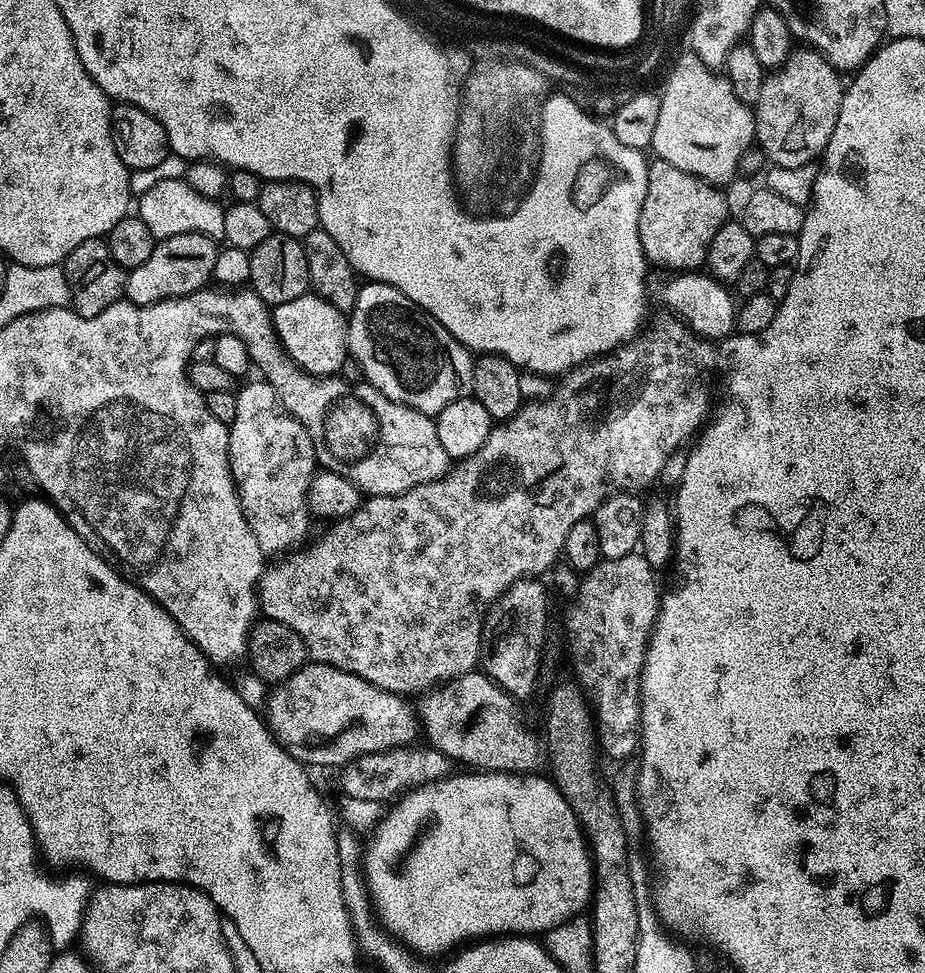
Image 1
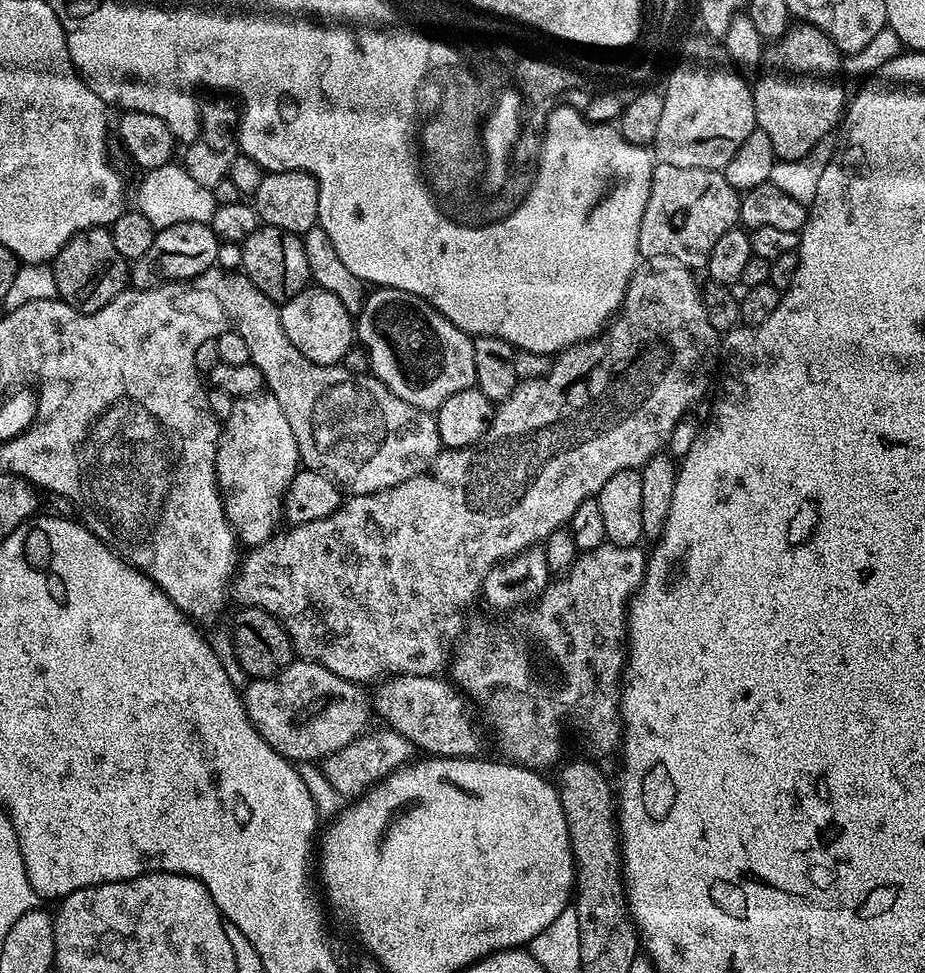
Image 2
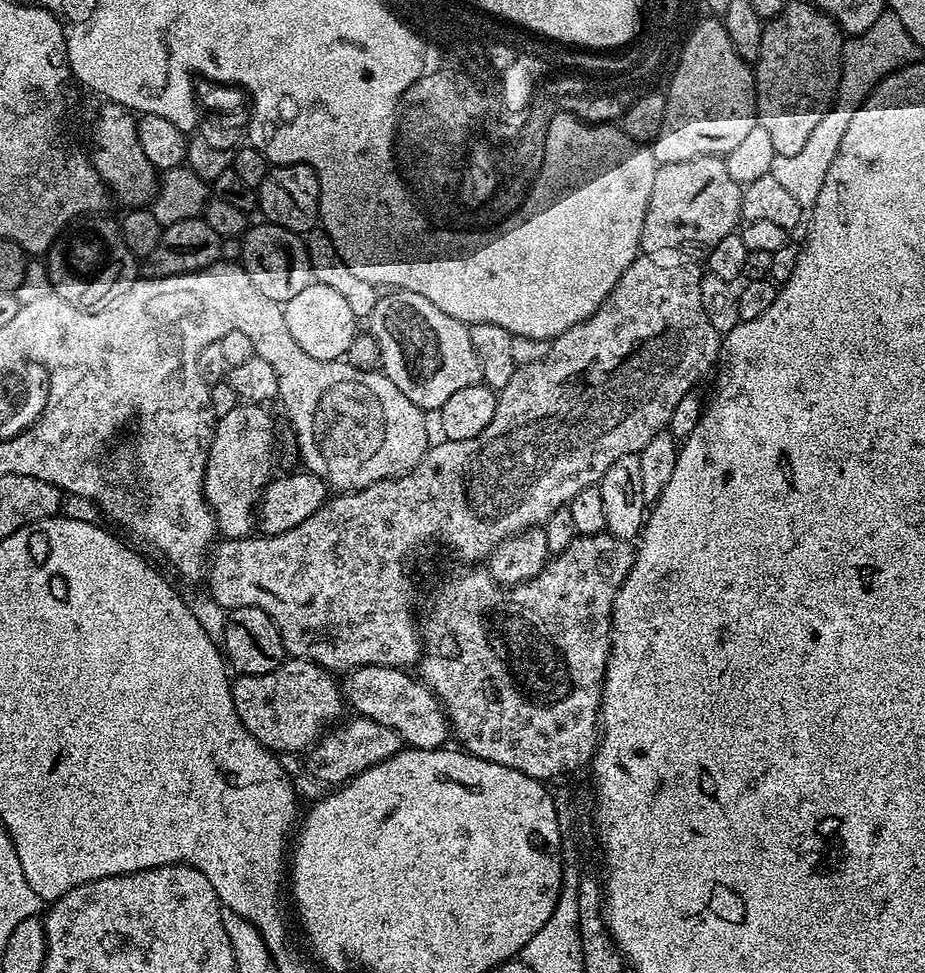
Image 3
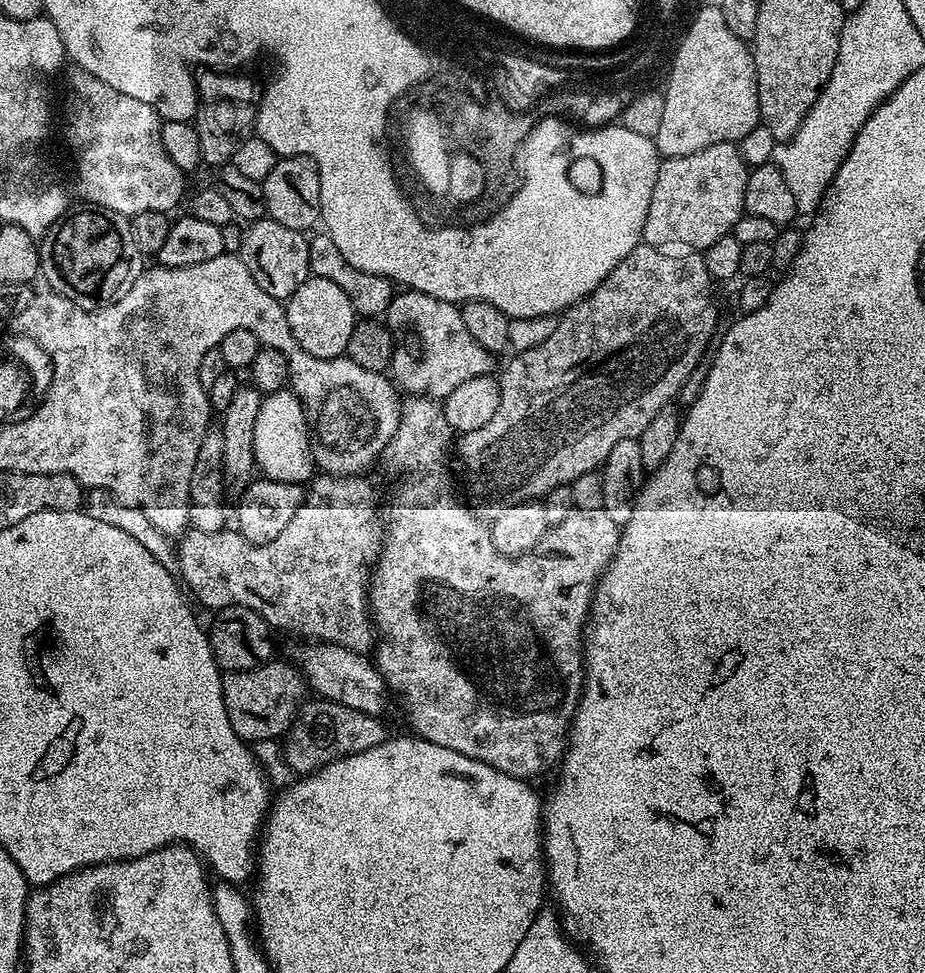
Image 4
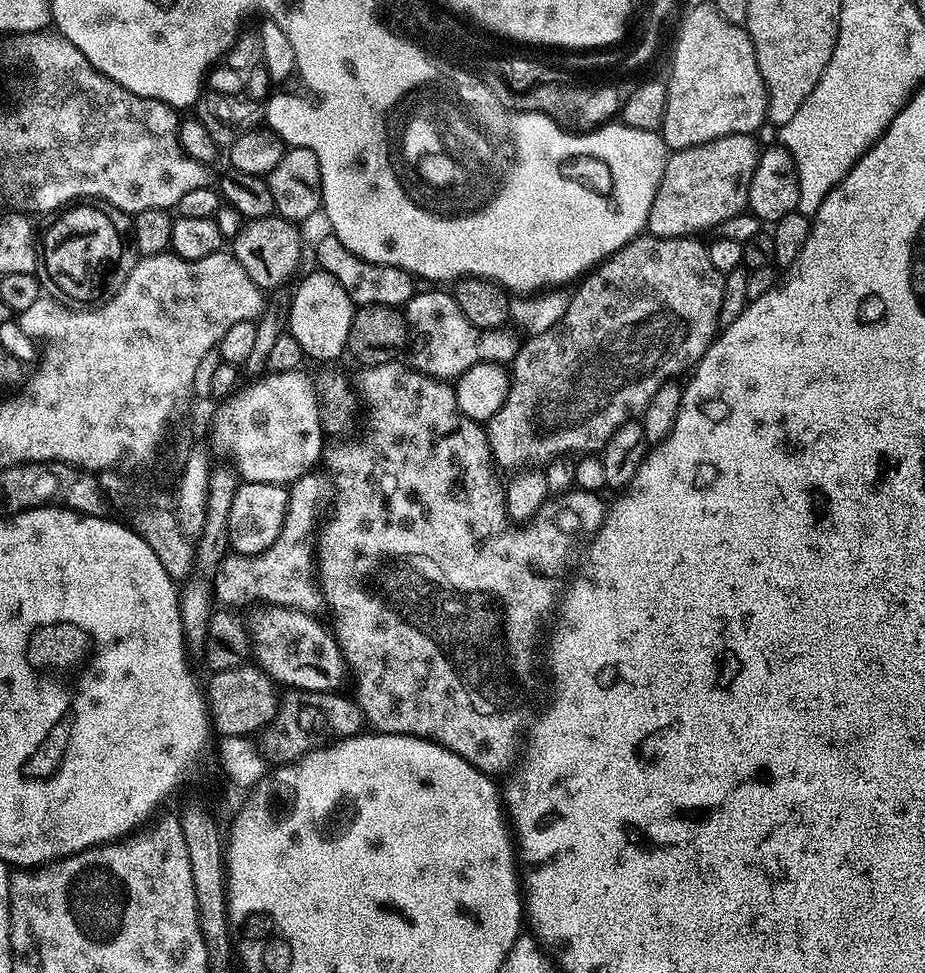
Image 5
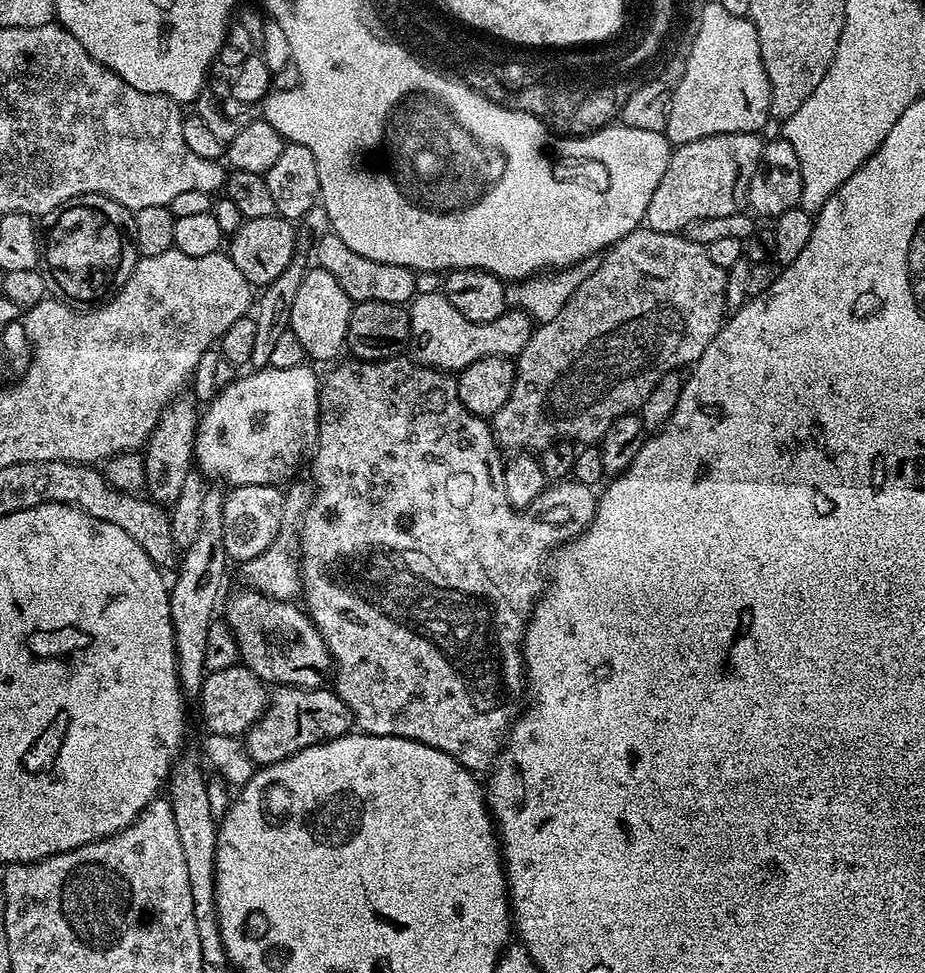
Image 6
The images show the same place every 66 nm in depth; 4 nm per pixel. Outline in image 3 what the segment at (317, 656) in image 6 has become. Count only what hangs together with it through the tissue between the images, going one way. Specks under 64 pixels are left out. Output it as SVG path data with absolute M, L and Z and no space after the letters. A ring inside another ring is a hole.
M384 664L353 668L339 681L344 703L355 715L390 726L409 748L445 747L450 740L450 725L440 700L423 680L408 674L405 669L387 668Z

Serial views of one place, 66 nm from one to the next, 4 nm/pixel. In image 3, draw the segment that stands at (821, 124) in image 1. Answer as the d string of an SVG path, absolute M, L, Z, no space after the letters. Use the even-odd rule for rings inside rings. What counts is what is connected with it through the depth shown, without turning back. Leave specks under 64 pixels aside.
M810 2L785 3L784 9L765 23L760 53L754 61L756 118L770 133L776 155L798 154L837 99L845 43L835 20Z

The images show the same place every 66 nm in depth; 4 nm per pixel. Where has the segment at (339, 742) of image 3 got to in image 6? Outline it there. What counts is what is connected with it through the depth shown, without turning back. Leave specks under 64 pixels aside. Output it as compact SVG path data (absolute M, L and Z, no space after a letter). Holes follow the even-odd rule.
M280 686L271 693L268 708L242 737L244 749L255 765L263 766L284 760L323 740L349 735L354 716L331 687L297 688Z

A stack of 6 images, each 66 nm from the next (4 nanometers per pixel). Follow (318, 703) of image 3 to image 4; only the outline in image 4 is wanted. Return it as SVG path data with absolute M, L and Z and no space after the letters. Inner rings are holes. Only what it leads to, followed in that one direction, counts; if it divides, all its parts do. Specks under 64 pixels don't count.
M269 662L249 672L229 672L222 679L222 694L224 695L224 706L230 720L230 726L234 734L238 734L245 742L257 740L276 740L283 737L288 729L292 727L302 708L305 699L306 681L299 671L291 663L276 664Z

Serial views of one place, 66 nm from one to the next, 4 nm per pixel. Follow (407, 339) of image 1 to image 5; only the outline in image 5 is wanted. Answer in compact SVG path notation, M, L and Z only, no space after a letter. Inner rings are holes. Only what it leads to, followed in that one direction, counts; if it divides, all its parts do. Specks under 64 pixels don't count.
M417 291L402 309L408 328L406 364L409 368L435 380L452 382L475 364L511 365L516 356L518 340L508 330L485 330L474 326L460 313L458 302L451 291L432 291L436 292Z

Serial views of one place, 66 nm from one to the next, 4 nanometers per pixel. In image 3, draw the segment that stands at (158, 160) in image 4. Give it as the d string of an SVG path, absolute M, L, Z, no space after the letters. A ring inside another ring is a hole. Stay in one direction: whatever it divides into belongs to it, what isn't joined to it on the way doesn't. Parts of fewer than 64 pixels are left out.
M108 102L103 106L105 108L101 110L100 117L96 120L96 129L92 132L92 148L90 144L92 165L96 167L96 173L103 178L109 193L113 197L117 196L118 199L125 200L128 206L139 205L144 202L144 199L147 201L155 193L158 187L157 169L148 161L146 154L142 154L142 142L136 129L137 117L129 109L123 108L121 104Z

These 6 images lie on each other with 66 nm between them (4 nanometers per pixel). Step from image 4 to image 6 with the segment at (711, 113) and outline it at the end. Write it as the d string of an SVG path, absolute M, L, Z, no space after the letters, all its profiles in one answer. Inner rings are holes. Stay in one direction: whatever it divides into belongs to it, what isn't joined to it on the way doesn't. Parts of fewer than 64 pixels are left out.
M718 2L704 4L696 20L696 33L688 44L688 56L683 57L684 73L672 88L666 135L673 146L694 142L703 136L731 132L759 133L770 117L770 82L762 62L756 27L748 16L735 16Z

